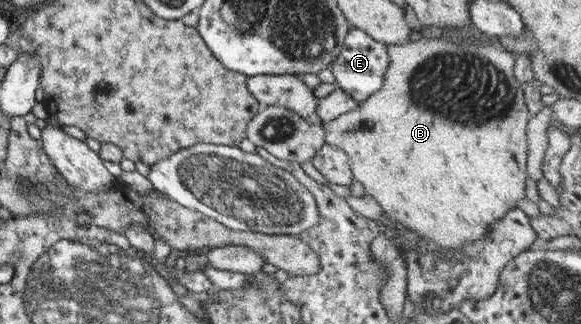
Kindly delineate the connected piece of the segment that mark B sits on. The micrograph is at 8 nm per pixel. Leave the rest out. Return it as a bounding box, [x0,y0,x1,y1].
[322,38,530,249]

